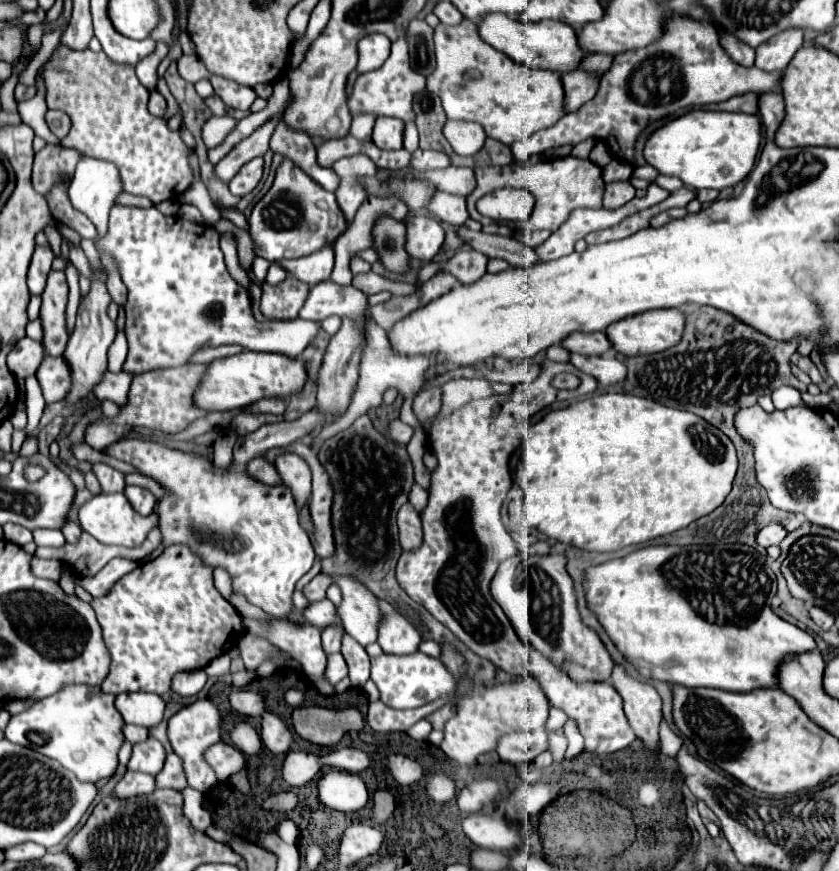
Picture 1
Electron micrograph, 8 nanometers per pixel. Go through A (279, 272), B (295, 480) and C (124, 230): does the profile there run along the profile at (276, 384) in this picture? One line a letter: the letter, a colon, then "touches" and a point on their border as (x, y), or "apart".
A: apart
B: apart
C: touches (272, 352)

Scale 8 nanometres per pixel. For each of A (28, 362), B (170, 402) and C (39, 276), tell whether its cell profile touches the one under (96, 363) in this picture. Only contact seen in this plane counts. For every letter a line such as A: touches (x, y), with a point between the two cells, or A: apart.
A: apart
B: apart
C: apart

